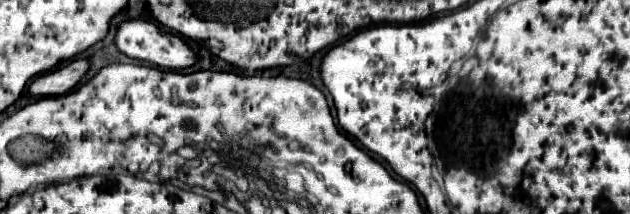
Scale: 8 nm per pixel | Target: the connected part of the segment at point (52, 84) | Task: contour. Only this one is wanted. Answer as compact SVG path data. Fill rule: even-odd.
M71 60L63 66L59 66L53 72L47 72L39 78L35 78L29 84L29 94L31 96L61 96L73 90L81 76L87 72L89 62L87 60Z

